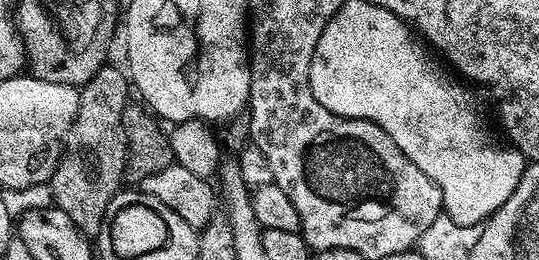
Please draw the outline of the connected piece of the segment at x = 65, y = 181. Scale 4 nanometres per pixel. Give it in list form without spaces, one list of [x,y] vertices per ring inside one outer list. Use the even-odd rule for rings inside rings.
[[[113,63],[103,65],[92,79],[80,89],[78,114],[66,132],[62,158],[54,168],[48,190],[54,196],[53,204],[72,219],[72,223],[87,239],[97,238],[103,232],[104,211],[108,203],[120,192],[126,159],[126,132],[121,115],[132,97],[132,85],[127,74]]]

